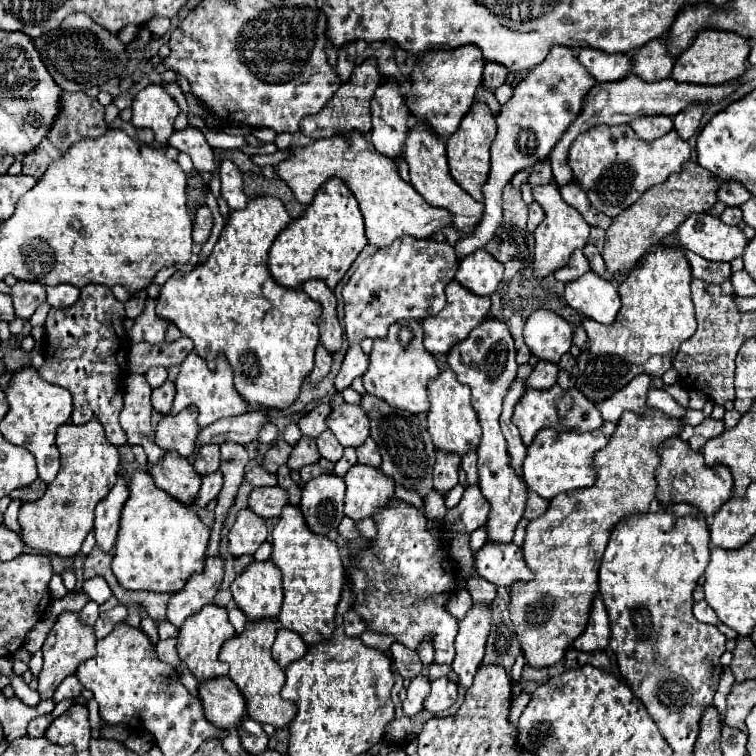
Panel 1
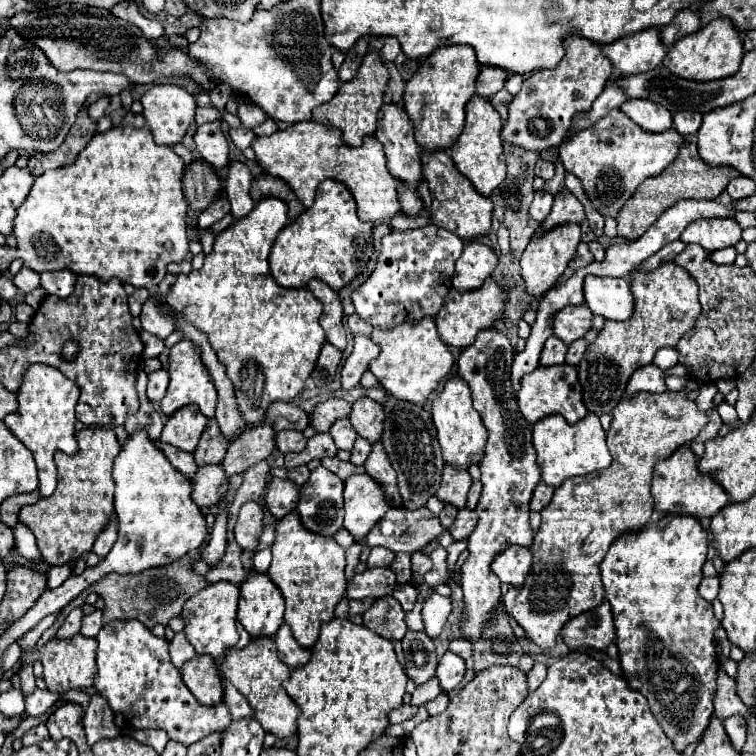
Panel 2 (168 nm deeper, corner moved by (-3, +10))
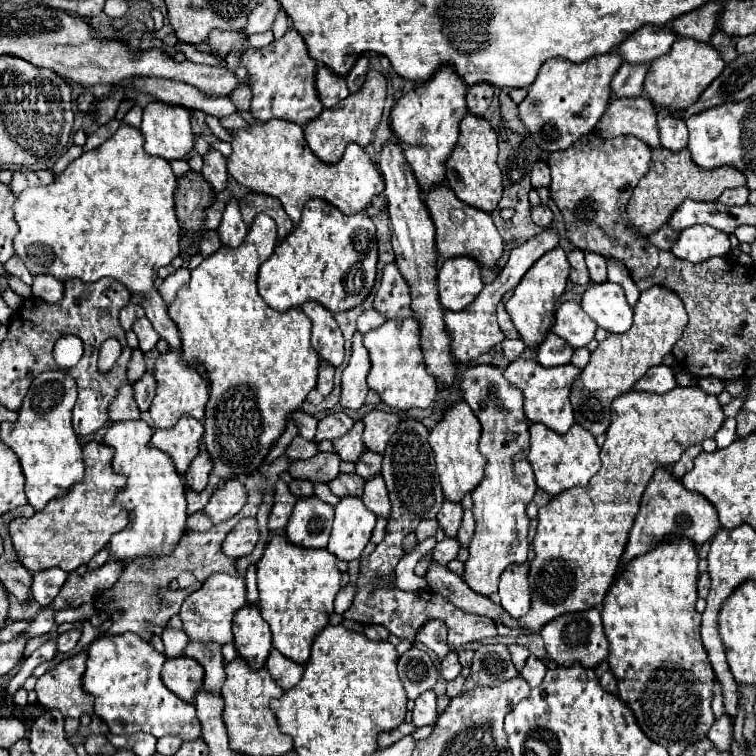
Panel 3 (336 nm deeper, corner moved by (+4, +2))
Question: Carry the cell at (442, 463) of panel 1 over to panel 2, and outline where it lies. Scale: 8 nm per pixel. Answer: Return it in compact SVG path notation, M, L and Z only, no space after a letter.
M446 465L444 475L442 475L442 485L440 485L436 497L442 503L450 503L456 509L462 509L466 505L466 495L468 495L470 485L472 485L472 479L470 479L468 471L460 471L460 469Z

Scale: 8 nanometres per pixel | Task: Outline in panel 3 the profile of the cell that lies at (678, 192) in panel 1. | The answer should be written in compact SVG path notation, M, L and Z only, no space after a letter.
M657 147L657 149L653 149L651 171L647 173L647 177L643 177L637 183L637 189L633 191L633 195L629 199L627 219L637 229L639 235L649 237L667 223L667 219L671 217L675 207L681 205L681 201L685 201L685 199L715 201L715 199L719 199L719 195L725 189L743 187L743 185L745 185L745 177L737 169L719 167L713 171L703 171L691 161L689 149L681 149L681 151L673 153L663 147Z

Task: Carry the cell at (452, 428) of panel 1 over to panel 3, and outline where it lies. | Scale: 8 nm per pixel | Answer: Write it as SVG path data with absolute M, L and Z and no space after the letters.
M455 401L453 405L449 405L443 411L437 425L431 429L429 445L435 453L435 463L437 463L439 481L443 485L443 493L451 501L461 501L463 495L471 493L483 479L485 457L477 449L479 433L481 433L481 425L465 401Z

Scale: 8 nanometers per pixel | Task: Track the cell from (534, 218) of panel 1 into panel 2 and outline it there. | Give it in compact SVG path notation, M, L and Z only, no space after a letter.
M536 191L536 197L534 197L534 201L532 201L532 205L530 205L530 215L532 215L532 219L536 219L538 223L542 223L546 217L548 217L548 213L550 213L550 209L552 209L552 195L550 193L546 193L546 191Z

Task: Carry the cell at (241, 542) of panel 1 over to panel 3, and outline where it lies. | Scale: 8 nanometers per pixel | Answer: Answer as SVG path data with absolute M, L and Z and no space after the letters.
M247 517L241 519L225 537L223 541L223 553L231 559L239 559L249 555L255 549L255 543L259 539L259 529L257 529L257 521Z

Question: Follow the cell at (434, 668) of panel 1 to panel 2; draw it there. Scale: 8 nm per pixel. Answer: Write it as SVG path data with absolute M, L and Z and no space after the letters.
M456 639L456 641L450 643L450 651L456 653L456 655L460 655L462 659L468 659L468 657L472 657L474 647L472 647L472 643L466 641L466 639Z

